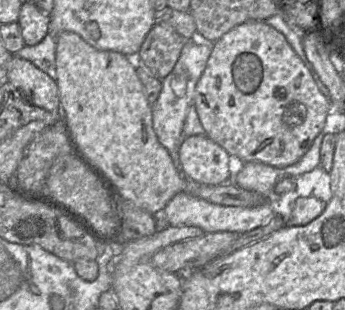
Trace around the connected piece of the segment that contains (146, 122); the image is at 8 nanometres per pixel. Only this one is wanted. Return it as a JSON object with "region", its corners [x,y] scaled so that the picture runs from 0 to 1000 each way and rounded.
{"region":[[[180,103],[162,119],[162,232],[165,232],[165,277],[174,310],[174,355],[180,361],[186,400],[191,416],[206,429],[206,448],[212,461],[226,474],[238,500],[243,500],[284,552],[284,558],[304,577],[304,584],[333,613],[339,635],[354,645],[374,648],[394,668],[420,677],[438,690],[452,690],[470,681],[481,658],[522,619],[539,619],[574,639],[591,642],[609,655],[646,661],[646,665],[684,665],[684,668],[742,668],[765,655],[765,635],[742,619],[710,613],[696,606],[684,594],[649,590],[626,600],[606,600],[568,590],[565,584],[542,574],[525,552],[507,535],[490,490],[461,458],[455,435],[443,416],[441,384],[441,339],[432,335],[420,300],[417,277],[409,268],[397,232],[394,200],[386,187],[362,181],[333,165],[290,165],[258,145],[226,110],[212,103]]]}

